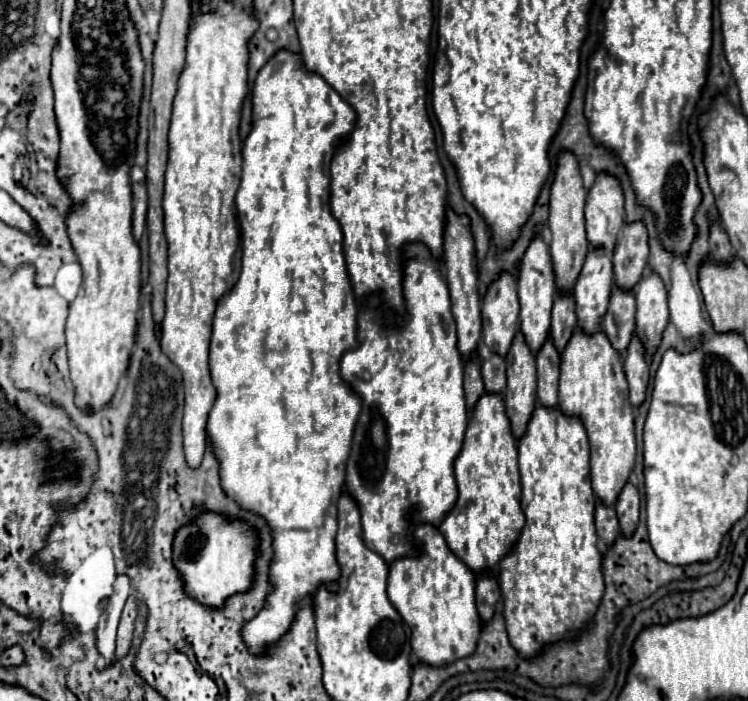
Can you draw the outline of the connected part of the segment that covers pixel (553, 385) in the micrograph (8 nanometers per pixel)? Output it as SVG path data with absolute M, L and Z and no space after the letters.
M553 337L545 339L541 351L537 351L537 399L541 405L553 407L557 403L559 385L559 353L553 345Z

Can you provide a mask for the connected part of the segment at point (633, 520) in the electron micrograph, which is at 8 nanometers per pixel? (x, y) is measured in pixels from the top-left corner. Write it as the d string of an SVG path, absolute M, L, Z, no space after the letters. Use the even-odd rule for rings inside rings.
M627 481L625 487L621 489L617 503L615 503L615 511L619 517L621 533L629 537L635 531L637 521L639 521L639 491L631 481Z

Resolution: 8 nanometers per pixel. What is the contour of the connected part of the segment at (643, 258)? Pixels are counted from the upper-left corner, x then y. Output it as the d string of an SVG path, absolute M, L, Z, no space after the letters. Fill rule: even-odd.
M643 221L625 223L621 239L613 251L613 271L615 281L621 289L629 291L645 273L649 257L649 235Z

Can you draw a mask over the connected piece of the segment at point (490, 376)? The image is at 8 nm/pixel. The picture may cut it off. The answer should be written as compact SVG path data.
M491 353L491 357L483 361L481 375L483 375L487 391L503 393L505 391L505 357Z

